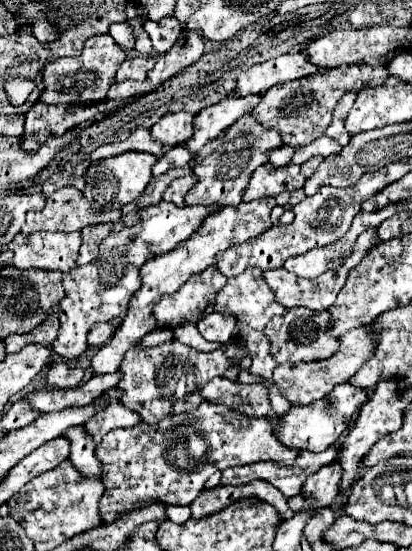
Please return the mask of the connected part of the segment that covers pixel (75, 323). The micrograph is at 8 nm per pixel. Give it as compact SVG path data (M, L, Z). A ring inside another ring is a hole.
M161 201L153 207L139 209L139 223L119 231L117 235L107 237L101 243L101 251L97 259L93 259L89 265L75 267L75 271L69 271L63 275L63 289L65 295L59 301L59 307L63 315L59 315L61 333L53 341L53 351L61 359L77 359L87 349L87 331L97 321L113 321L115 317L125 313L125 307L129 305L129 299L141 287L139 269L141 265L157 255L163 255L171 249L175 249L177 243L185 241L199 225L201 219L205 219L211 213L211 207L175 207L173 203Z

